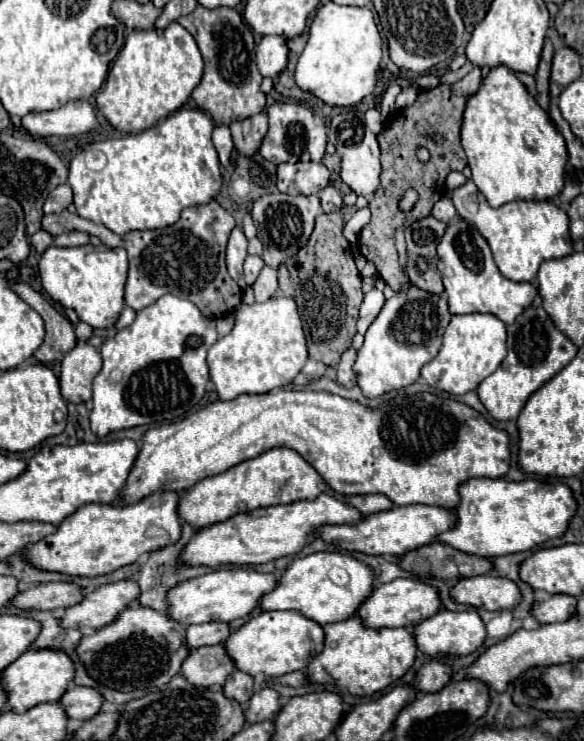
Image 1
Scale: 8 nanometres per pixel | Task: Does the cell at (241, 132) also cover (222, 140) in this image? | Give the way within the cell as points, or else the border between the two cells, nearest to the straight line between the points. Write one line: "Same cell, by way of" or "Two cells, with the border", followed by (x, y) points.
Two cells, with the border (229, 126), (235, 149), (234, 155)

